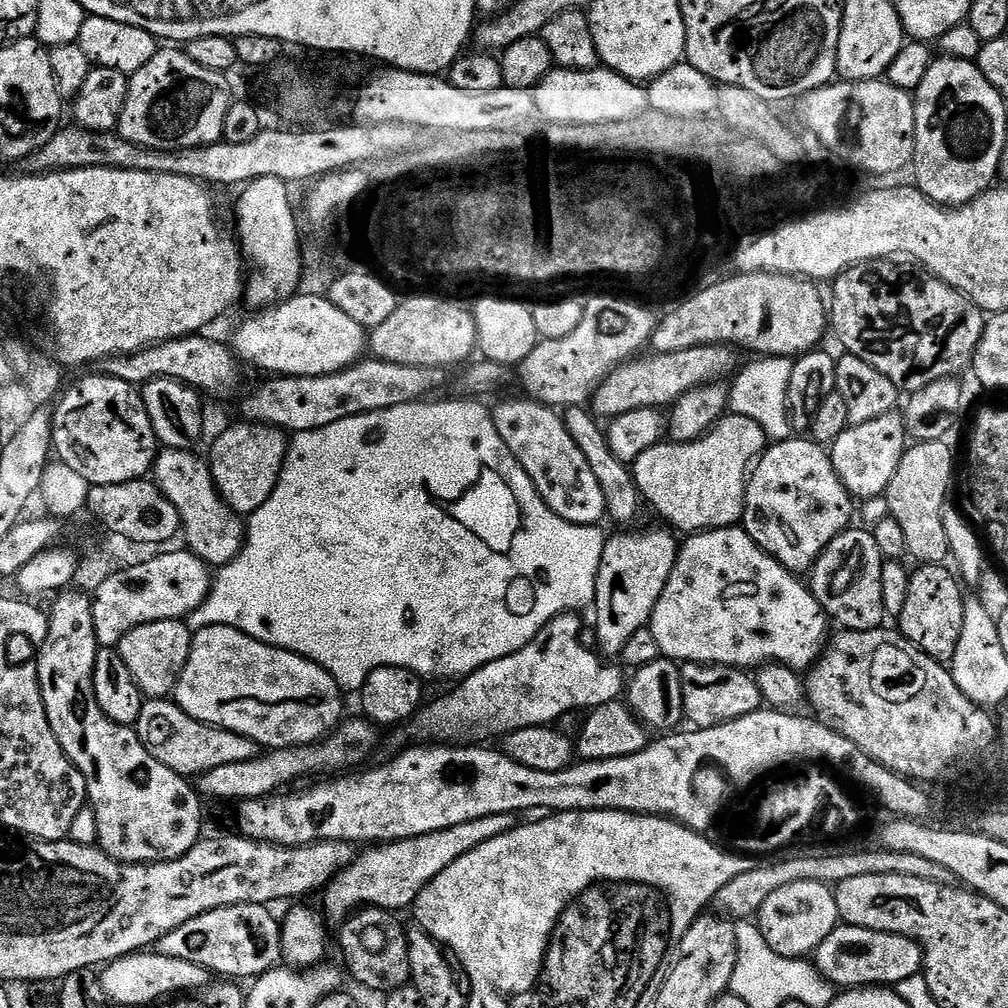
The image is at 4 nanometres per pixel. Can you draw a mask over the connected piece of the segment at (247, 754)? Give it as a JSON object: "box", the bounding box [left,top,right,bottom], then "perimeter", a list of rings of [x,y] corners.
{"box":[134,698,258,778],"perimeter":[[[172,698],[145,699],[134,727],[148,753],[185,778],[199,778],[218,766],[230,766],[230,762],[242,762],[258,754],[258,746],[250,738],[190,718]]]}

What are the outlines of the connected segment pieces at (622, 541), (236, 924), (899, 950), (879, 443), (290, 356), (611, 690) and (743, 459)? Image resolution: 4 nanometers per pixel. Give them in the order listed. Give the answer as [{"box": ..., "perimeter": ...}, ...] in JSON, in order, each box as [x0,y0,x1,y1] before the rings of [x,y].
[{"box":[596,532,678,653],"perimeter":[[[644,532],[641,536],[616,536],[607,541],[604,553],[600,559],[600,568],[596,572],[596,636],[600,639],[599,647],[605,653],[622,653],[629,647],[630,641],[637,635],[640,627],[647,625],[652,618],[652,611],[656,605],[656,599],[662,594],[662,590],[668,581],[668,575],[676,565],[678,555],[678,540],[668,532]]]},{"box":[154,904,281,982],"perimeter":[[[239,904],[210,910],[166,934],[154,945],[155,951],[166,958],[190,962],[197,970],[204,971],[205,968],[224,976],[220,978],[231,978],[236,982],[247,976],[259,978],[281,963],[281,925],[268,911],[263,904]]]},{"box":[814,923,924,990],"perimeter":[[[841,923],[816,947],[814,959],[816,959],[816,962],[814,961],[815,971],[823,976],[829,985],[836,987],[837,984],[837,989],[851,990],[854,988],[867,988],[869,986],[894,986],[906,978],[915,976],[921,971],[924,954],[915,940],[905,936]]]},{"box":[830,410,910,497],"perimeter":[[[889,410],[886,414],[861,424],[853,423],[830,445],[830,455],[834,462],[834,470],[844,480],[844,485],[848,487],[848,491],[852,493],[853,497],[883,496],[890,486],[890,478],[894,478],[894,470],[898,470],[898,462],[902,462],[904,449],[909,443],[908,439],[910,440],[910,433],[905,428],[904,417],[896,410]]]},{"box":[249,294,366,377],"perimeter":[[[297,294],[290,297],[284,303],[279,306],[270,307],[267,310],[261,311],[256,314],[256,324],[252,324],[252,358],[249,361],[249,365],[256,368],[265,368],[266,371],[272,372],[268,374],[279,374],[281,377],[285,376],[329,376],[332,372],[341,372],[344,368],[349,368],[350,365],[356,363],[365,355],[366,352],[366,329],[363,324],[359,324],[353,318],[350,318],[348,314],[344,314],[338,306],[334,306],[331,301],[328,300],[327,295],[303,295]]]},{"box":[429,612,626,730],"perimeter":[[[560,612],[545,626],[543,639],[530,642],[529,645],[522,646],[522,650],[506,658],[498,658],[477,672],[463,677],[457,683],[460,685],[449,696],[444,696],[429,706],[429,718],[436,724],[476,724],[484,719],[497,720],[505,730],[515,730],[540,725],[552,726],[557,723],[555,720],[559,716],[564,716],[575,708],[591,710],[609,704],[612,700],[620,700],[626,688],[626,672],[624,676],[618,665],[600,660],[599,651],[591,652],[586,645],[579,644],[576,635],[581,630],[582,620],[578,615]]]},{"box":[630,414,769,534],"perimeter":[[[735,414],[717,419],[707,433],[695,440],[649,444],[635,457],[630,471],[635,479],[639,495],[644,496],[673,524],[673,529],[681,528],[684,534],[706,532],[713,528],[730,528],[744,519],[744,494],[748,491],[748,478],[754,461],[763,456],[769,447],[768,435],[754,422]]]}]

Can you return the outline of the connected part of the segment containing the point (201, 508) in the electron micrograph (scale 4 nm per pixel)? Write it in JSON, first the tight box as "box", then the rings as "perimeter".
{"box":[154,448,246,566],"perimeter":[[[164,448],[156,457],[154,483],[155,487],[163,492],[165,501],[178,510],[183,524],[182,536],[188,539],[187,547],[195,552],[205,564],[220,566],[225,561],[233,560],[244,548],[246,524],[241,513],[233,510],[231,504],[226,503],[224,497],[216,489],[216,479],[212,477],[209,461],[199,460],[196,454],[195,451],[186,448]]]}

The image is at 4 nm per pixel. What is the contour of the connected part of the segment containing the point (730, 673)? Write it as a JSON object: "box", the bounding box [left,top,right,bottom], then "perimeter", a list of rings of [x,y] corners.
{"box":[680,662,762,728],"perimeter":[[[688,662],[683,665],[680,681],[684,695],[684,716],[696,728],[712,728],[727,720],[737,720],[756,711],[762,704],[759,685],[736,666],[717,666],[711,662]]]}

